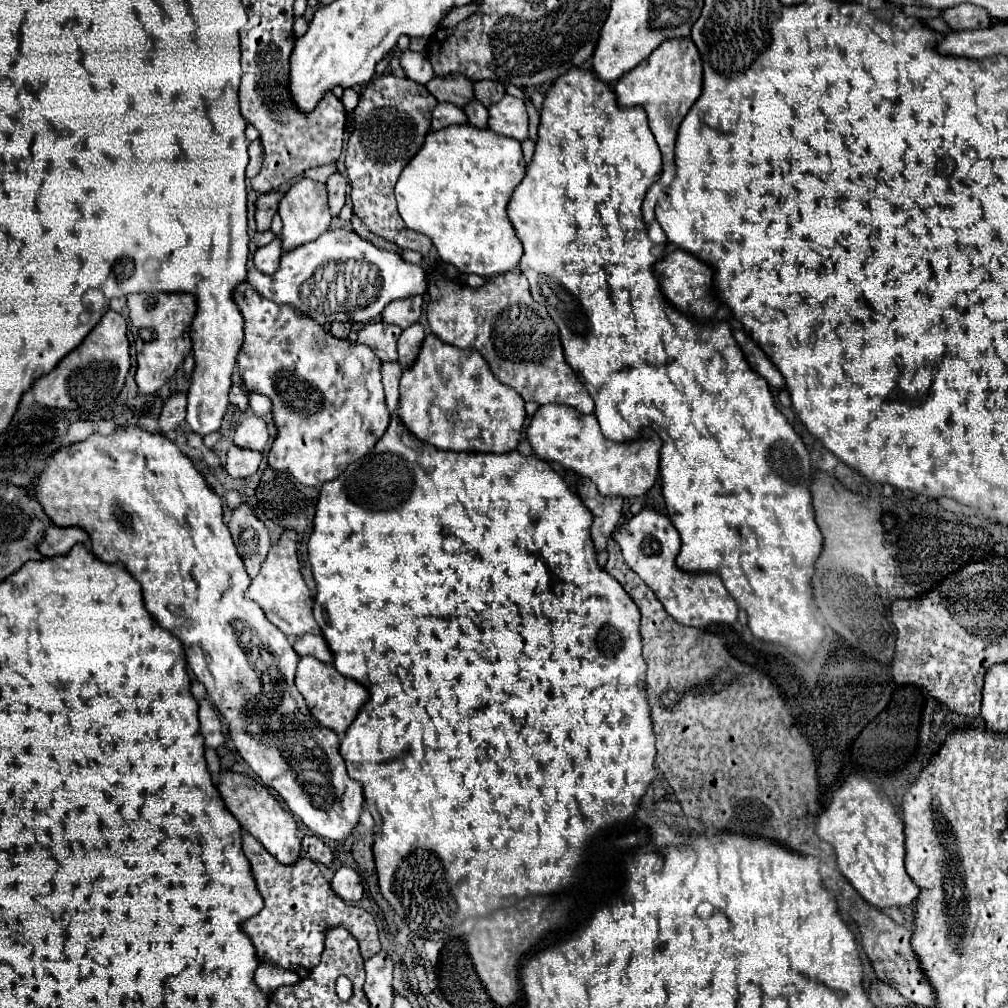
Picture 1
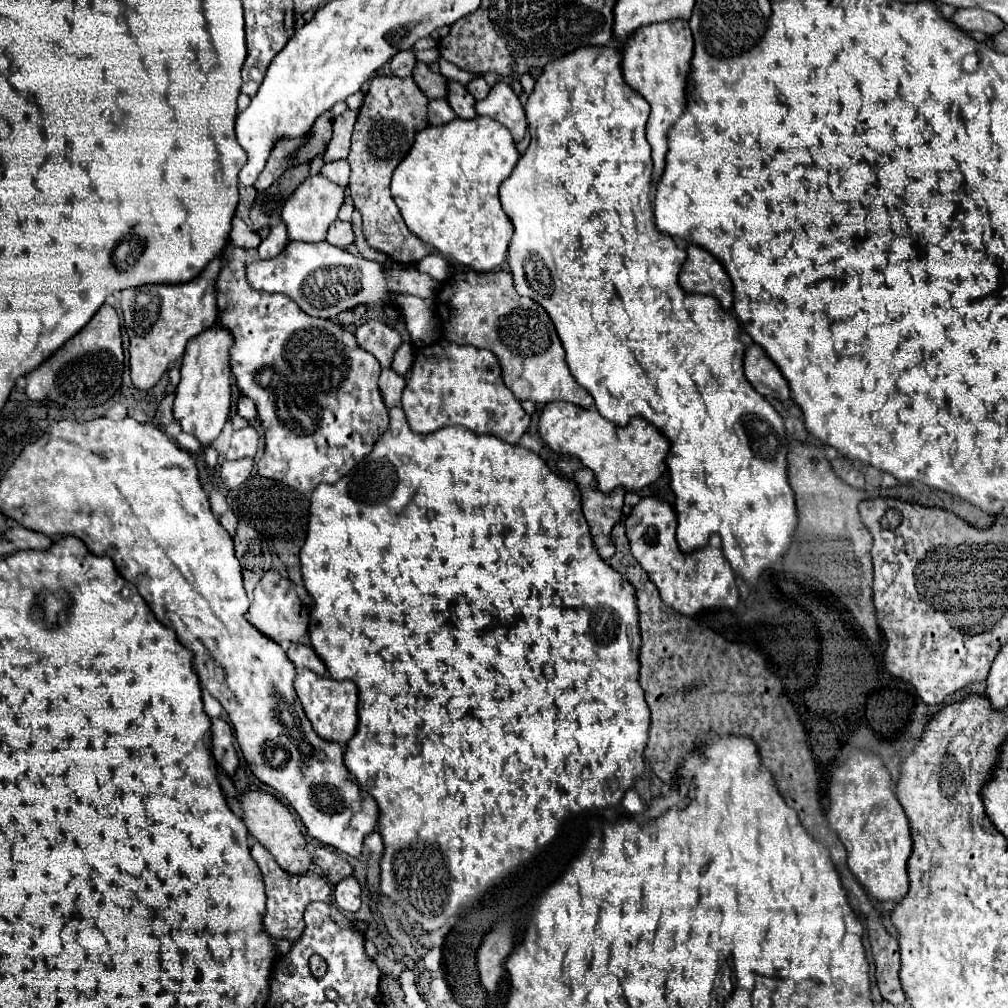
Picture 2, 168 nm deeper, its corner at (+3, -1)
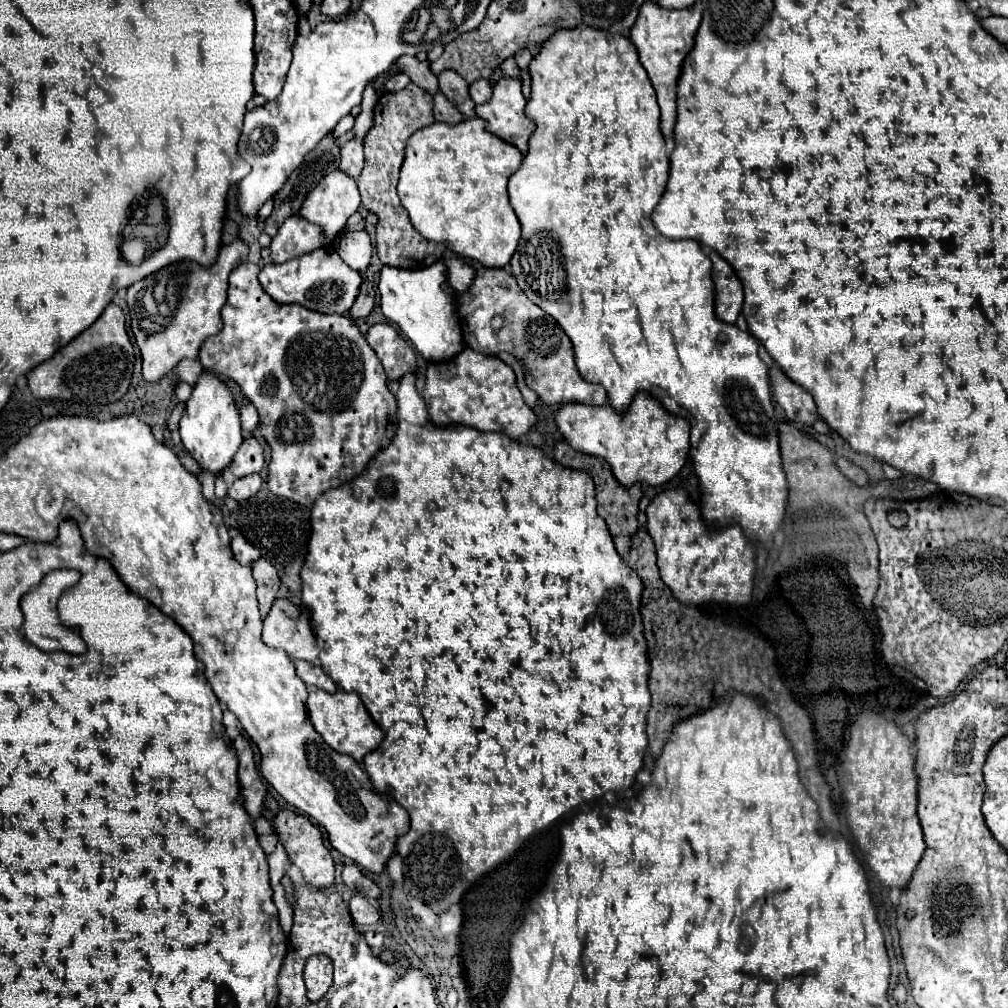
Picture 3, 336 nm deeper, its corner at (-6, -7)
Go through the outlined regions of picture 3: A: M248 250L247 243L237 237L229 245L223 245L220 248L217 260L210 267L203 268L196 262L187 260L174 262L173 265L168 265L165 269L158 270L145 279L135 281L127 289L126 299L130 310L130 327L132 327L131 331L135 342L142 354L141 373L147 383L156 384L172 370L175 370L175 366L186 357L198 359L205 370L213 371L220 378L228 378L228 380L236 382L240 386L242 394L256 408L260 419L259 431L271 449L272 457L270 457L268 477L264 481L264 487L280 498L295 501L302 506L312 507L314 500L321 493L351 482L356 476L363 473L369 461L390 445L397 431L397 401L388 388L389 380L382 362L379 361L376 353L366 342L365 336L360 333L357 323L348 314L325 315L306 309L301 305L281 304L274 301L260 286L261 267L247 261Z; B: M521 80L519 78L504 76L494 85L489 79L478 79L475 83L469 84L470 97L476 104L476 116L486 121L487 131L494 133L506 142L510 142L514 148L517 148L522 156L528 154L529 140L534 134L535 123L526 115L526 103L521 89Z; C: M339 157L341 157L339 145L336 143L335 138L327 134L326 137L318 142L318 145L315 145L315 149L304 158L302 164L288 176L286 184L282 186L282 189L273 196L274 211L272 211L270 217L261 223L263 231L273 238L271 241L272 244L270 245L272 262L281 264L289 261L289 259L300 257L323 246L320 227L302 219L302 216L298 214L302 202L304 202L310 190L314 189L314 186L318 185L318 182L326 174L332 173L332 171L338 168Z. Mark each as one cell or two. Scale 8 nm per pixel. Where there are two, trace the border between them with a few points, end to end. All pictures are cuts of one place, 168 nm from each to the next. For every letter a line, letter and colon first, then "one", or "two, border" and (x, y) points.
A: two, border (246, 261), (228, 276), (226, 298), (220, 310), (222, 326), (201, 345), (199, 359)
B: two, border (493, 85), (489, 99), (486, 102), (477, 104)
C: two, border (297, 215), (290, 216), (277, 229), (273, 237)

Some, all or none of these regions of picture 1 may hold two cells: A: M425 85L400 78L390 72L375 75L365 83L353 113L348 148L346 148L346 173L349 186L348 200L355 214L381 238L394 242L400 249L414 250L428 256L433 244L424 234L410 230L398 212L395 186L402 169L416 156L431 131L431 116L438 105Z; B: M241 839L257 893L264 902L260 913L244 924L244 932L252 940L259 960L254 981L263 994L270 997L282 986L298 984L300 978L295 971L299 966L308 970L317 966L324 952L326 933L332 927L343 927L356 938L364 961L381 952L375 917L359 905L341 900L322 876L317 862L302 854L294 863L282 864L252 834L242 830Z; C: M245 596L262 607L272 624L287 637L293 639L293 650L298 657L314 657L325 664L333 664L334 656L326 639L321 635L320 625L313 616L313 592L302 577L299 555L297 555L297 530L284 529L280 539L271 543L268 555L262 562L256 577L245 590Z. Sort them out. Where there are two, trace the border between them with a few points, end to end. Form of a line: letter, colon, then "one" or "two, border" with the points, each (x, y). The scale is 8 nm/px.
A: one
B: two, border (259, 963), (269, 962), (280, 968), (294, 971)
C: two, border (320, 635), (305, 633), (292, 638)

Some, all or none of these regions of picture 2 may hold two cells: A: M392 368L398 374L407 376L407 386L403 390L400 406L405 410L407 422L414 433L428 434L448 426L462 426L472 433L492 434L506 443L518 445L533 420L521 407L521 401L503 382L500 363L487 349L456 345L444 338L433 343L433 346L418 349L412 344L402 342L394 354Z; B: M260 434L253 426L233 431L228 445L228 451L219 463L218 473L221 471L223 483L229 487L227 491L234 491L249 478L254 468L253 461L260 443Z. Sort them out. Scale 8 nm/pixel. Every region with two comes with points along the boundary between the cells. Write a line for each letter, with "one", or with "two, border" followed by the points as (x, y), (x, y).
A: two, border (415, 349), (413, 362), (408, 375)
B: two, border (252, 458), (237, 459), (223, 459)

